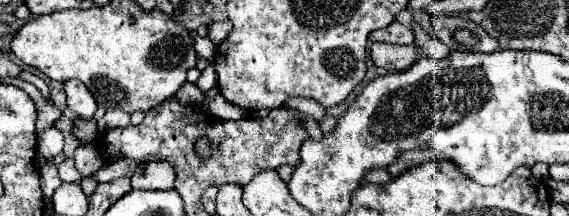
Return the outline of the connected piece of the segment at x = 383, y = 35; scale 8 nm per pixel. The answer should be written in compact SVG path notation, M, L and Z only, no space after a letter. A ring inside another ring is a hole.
M393 21L389 27L385 29L377 29L369 35L371 41L383 41L383 43L393 43L393 45L413 45L415 35L409 27Z

